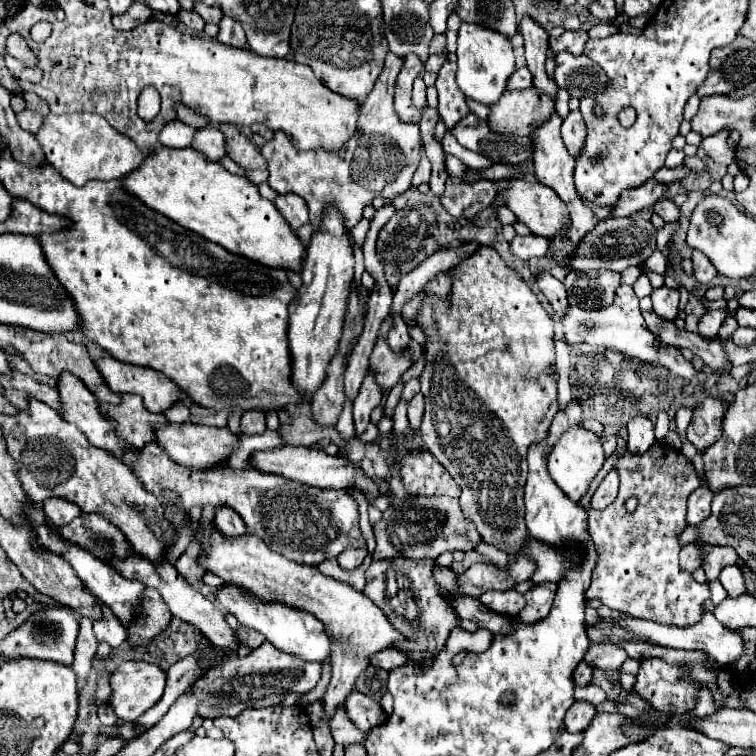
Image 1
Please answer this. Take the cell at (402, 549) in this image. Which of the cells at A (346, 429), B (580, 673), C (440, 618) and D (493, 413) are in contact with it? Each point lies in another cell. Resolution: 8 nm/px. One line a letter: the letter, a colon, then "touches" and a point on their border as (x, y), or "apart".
A: apart
B: apart
C: touches (405, 557)
D: touches (470, 520)

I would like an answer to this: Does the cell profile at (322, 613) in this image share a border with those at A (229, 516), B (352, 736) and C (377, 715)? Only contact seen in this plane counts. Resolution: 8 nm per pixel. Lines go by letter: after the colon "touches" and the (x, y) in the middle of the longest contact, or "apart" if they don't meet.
A: touches (227, 534)
B: touches (335, 709)
C: touches (348, 695)

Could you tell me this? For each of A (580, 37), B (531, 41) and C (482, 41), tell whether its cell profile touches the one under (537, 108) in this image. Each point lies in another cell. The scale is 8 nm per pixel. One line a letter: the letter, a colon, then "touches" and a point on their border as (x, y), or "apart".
A: apart
B: touches (544, 92)
C: touches (498, 99)

